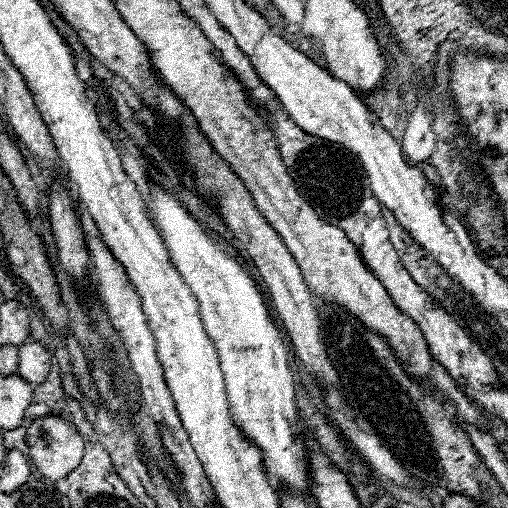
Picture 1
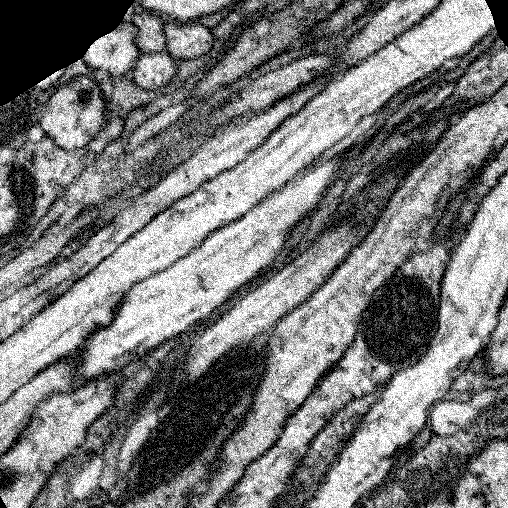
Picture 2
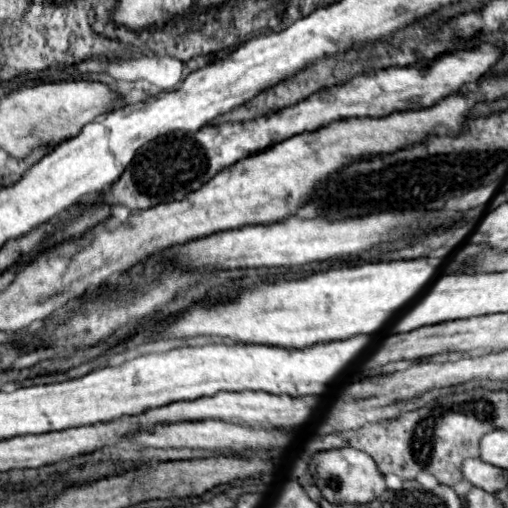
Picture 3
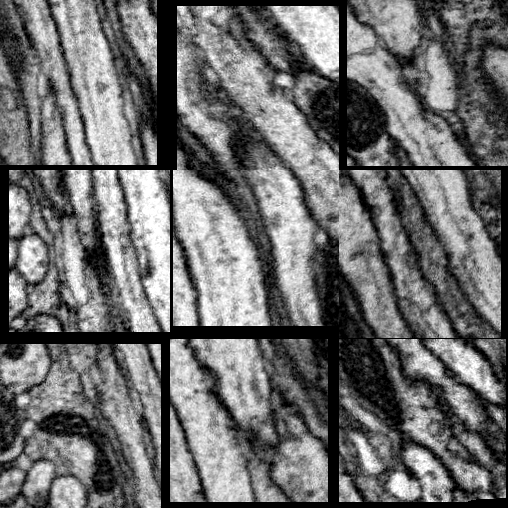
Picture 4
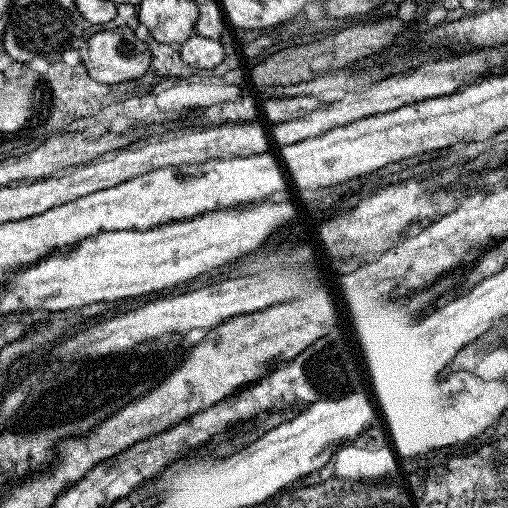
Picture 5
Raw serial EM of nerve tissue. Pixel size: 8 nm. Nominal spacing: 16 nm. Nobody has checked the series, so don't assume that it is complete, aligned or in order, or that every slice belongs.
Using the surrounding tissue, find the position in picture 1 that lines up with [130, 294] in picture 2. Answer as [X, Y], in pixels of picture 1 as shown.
[236, 423]

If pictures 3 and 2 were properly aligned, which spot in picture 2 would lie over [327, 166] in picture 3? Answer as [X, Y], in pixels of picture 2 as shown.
[262, 391]

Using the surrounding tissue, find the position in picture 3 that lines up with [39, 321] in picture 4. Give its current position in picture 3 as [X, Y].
[313, 472]

